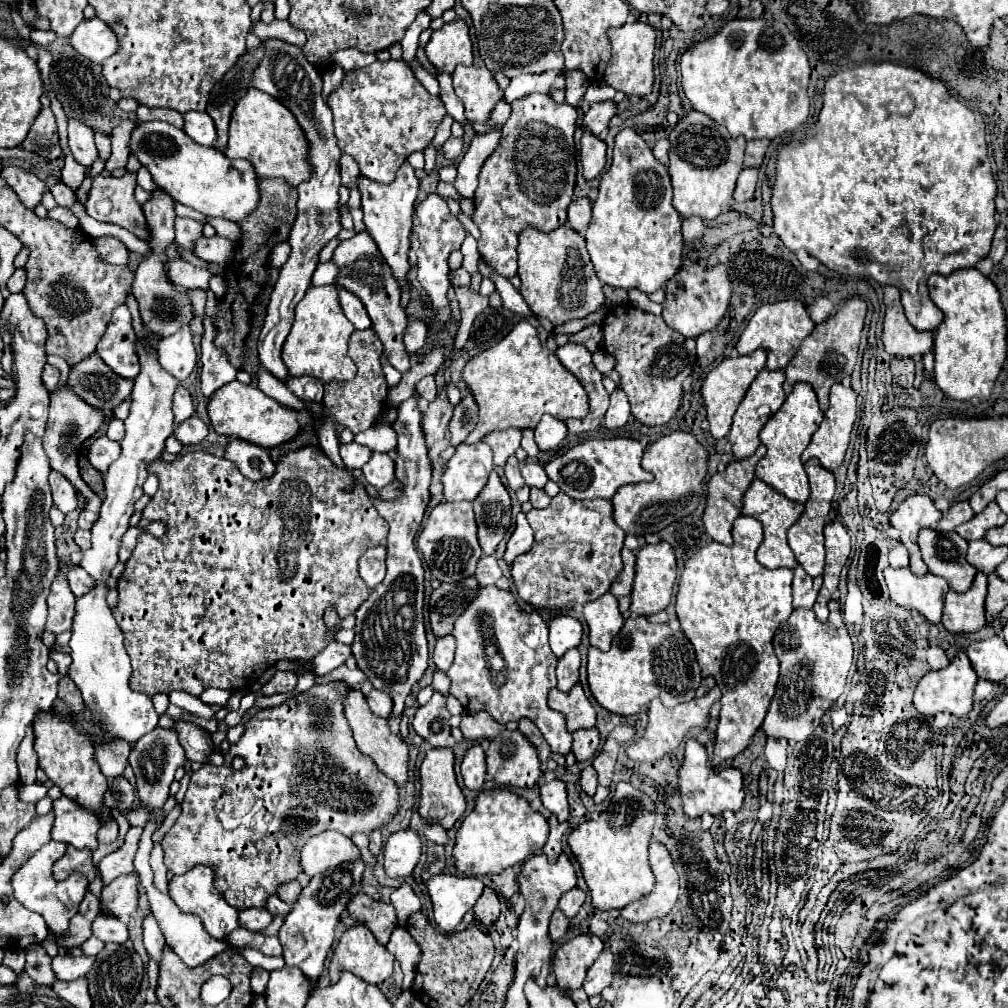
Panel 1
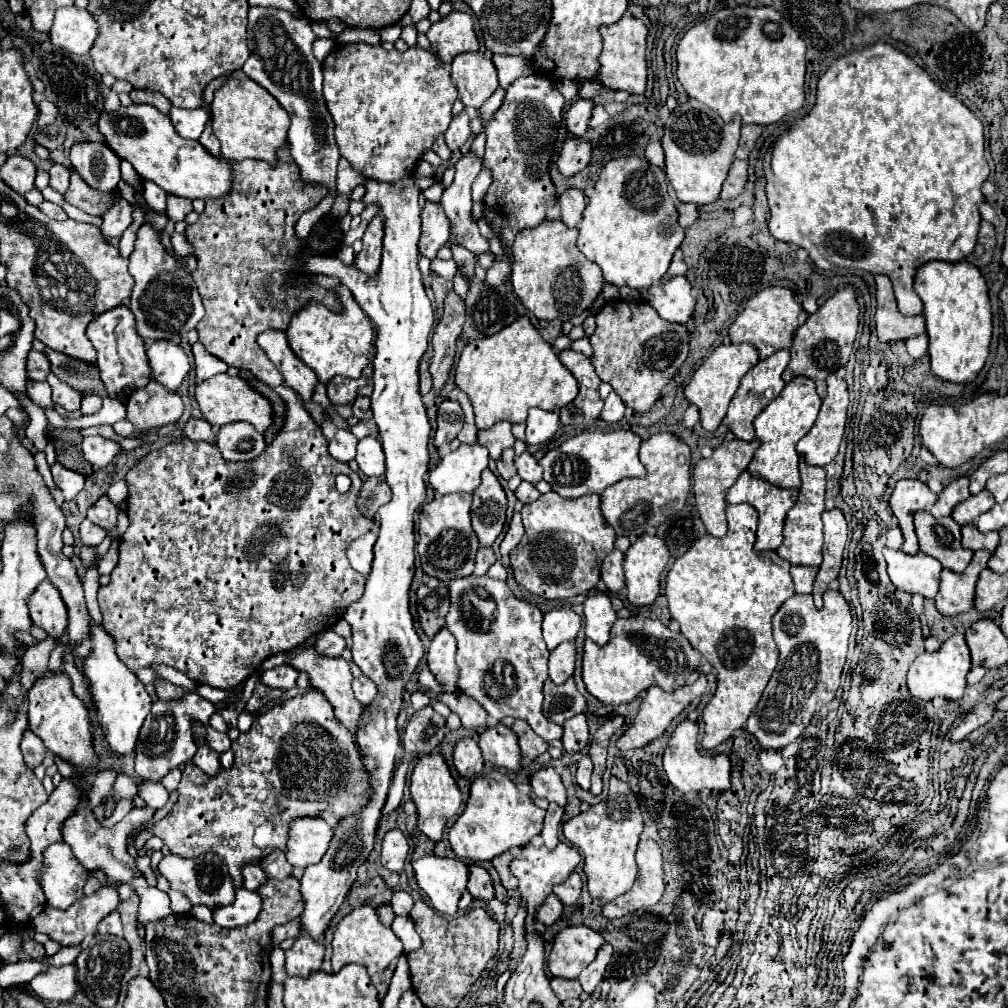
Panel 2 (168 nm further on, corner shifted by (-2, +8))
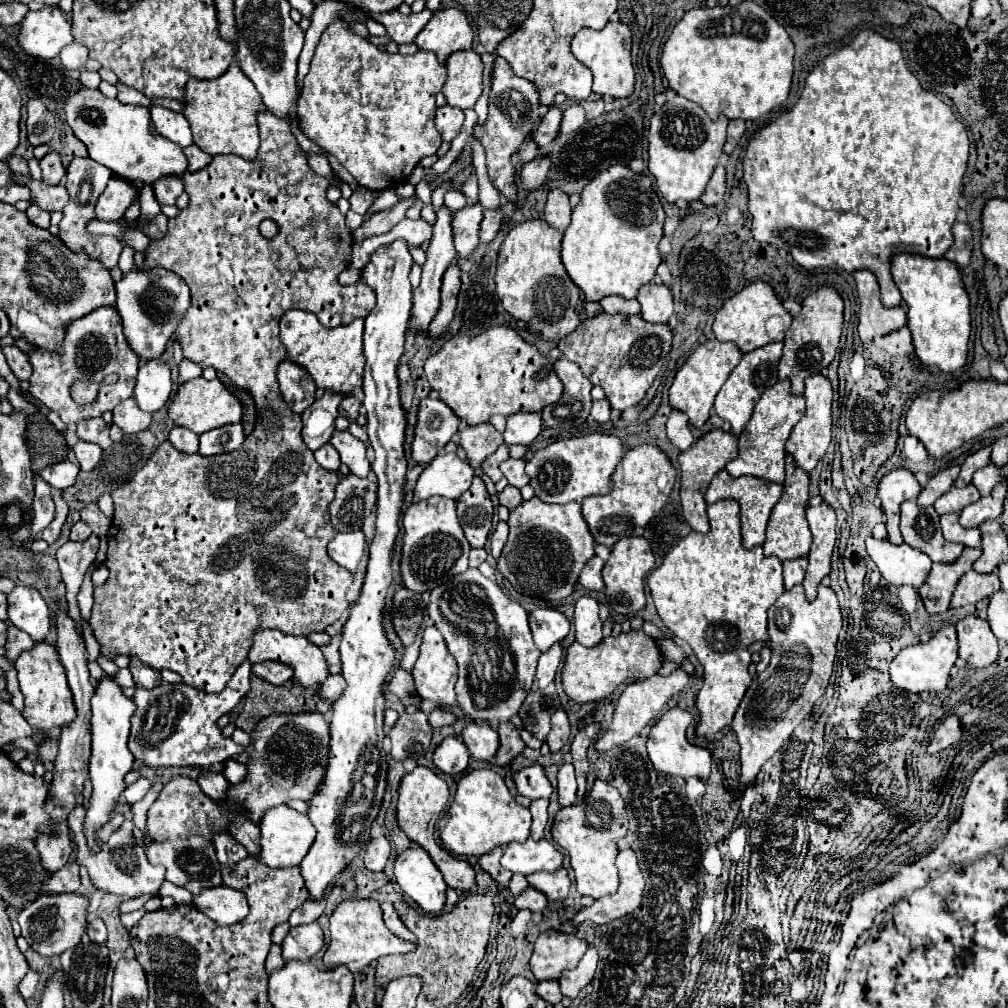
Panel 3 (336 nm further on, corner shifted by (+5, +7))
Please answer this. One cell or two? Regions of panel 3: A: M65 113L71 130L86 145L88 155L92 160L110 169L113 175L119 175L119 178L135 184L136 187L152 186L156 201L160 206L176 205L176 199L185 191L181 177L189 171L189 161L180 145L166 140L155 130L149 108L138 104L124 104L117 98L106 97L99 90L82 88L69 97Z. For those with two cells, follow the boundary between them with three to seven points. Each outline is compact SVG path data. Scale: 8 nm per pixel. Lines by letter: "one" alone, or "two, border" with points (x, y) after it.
A: two, border (180, 178), (175, 175), (166, 176), (150, 185)

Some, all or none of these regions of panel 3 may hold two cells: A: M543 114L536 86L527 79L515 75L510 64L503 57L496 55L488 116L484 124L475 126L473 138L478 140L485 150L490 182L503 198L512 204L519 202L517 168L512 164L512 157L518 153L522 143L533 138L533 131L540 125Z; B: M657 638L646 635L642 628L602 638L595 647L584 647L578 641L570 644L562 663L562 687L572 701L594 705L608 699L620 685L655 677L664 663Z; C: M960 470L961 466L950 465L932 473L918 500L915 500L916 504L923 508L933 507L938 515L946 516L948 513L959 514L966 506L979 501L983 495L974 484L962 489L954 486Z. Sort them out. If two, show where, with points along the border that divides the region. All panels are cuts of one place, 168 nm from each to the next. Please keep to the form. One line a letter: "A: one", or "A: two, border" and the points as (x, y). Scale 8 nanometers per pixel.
A: one
B: one
C: two, border (954, 486), (944, 492), (933, 503), (933, 506)

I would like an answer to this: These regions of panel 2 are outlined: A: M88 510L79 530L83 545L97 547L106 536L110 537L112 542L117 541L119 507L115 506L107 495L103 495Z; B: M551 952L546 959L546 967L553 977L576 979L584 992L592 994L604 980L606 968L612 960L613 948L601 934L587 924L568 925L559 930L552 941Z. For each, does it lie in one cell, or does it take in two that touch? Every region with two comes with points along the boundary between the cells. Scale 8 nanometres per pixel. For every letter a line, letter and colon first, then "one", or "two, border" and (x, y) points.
A: two, border (86, 518), (98, 525), (107, 535)
B: two, border (606, 941), (597, 949), (592, 960), (578, 974), (576, 979)

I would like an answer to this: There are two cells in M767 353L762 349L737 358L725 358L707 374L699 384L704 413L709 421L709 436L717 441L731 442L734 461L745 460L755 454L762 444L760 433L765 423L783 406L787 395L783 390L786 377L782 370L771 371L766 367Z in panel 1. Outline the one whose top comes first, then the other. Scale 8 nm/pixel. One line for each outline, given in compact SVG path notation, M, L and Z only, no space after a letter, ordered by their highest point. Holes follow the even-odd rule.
M762 349L754 350L751 354L741 355L737 358L725 358L718 364L713 364L715 368L707 374L705 382L699 384L700 395L703 398L704 413L709 421L709 436L717 441L727 440L734 412L742 404L745 394L755 381L757 375L766 367L767 353Z
M765 367L760 374L757 375L755 381L751 383L751 387L743 398L743 402L737 408L737 412L734 412L732 426L728 434L726 442L731 442L733 446L733 458L734 461L745 460L748 456L755 454L757 447L762 444L760 440L760 433L765 426L765 423L775 412L778 412L779 408L783 406L787 395L783 390L783 383L785 383L786 377L782 370L771 371Z

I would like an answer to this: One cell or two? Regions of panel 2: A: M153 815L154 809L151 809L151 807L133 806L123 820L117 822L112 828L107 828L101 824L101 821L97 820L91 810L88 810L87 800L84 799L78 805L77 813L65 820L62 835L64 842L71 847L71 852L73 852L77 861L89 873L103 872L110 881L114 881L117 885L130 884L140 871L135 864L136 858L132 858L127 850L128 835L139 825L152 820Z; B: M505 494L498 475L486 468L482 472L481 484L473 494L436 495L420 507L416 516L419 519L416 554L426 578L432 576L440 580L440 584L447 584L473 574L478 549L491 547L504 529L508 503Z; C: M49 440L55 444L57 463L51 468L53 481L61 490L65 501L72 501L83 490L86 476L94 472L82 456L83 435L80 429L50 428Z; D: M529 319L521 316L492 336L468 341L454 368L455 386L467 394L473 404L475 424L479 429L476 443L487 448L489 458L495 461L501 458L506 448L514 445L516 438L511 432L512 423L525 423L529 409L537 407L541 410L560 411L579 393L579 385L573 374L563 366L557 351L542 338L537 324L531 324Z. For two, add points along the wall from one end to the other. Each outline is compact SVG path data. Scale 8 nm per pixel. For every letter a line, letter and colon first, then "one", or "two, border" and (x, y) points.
A: one
B: two, border (472, 494), (469, 507), (470, 524), (480, 546)
C: two, border (57, 463), (79, 471), (85, 476)
D: two, border (511, 423), (499, 420), (486, 429), (479, 429)

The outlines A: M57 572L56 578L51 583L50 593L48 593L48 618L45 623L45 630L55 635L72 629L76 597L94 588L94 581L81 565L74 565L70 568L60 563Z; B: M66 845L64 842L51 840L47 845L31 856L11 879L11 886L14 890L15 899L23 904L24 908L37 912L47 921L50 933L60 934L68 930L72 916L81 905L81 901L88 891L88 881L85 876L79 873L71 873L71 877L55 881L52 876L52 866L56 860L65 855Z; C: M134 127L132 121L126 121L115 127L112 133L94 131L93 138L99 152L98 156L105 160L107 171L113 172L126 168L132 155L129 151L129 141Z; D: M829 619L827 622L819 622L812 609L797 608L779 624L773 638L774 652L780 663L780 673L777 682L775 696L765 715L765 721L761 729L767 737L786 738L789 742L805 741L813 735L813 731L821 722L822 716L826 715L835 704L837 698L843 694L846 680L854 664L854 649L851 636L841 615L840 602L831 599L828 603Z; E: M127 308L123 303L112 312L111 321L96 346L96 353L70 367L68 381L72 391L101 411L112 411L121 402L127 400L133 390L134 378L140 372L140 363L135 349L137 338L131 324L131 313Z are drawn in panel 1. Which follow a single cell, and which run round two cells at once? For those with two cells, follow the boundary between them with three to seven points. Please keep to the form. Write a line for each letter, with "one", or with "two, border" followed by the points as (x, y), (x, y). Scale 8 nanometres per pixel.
A: two, border (68, 567), (66, 578), (70, 590), (76, 596)
B: one
C: two, border (112, 133), (111, 150), (106, 162)
D: one
E: two, border (95, 353), (116, 374), (124, 378), (133, 379)

